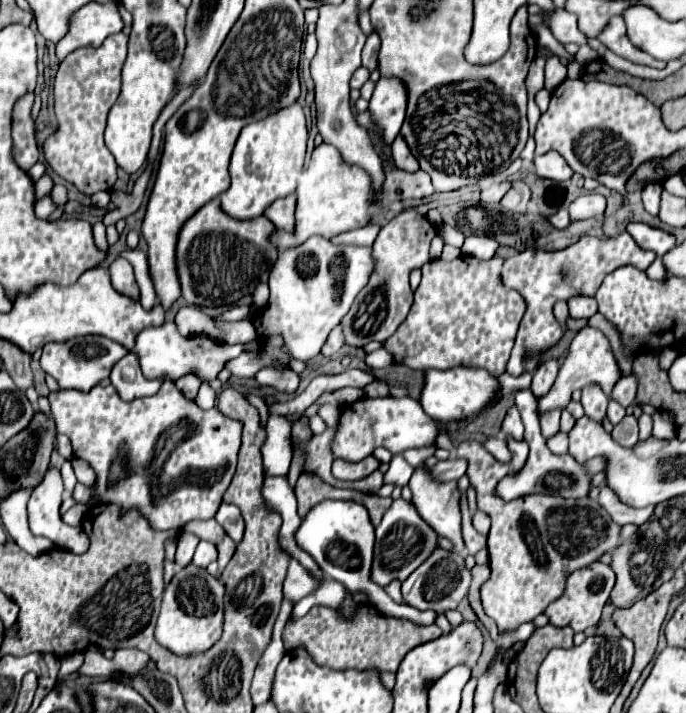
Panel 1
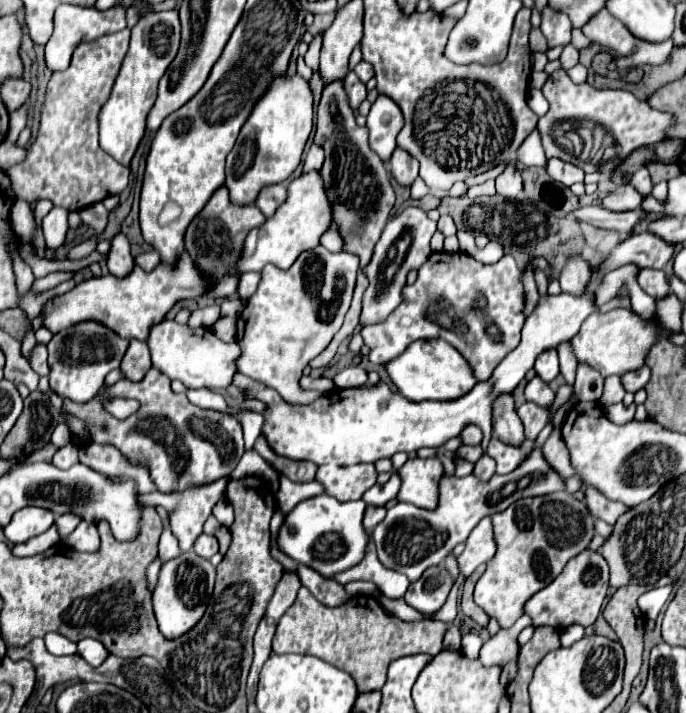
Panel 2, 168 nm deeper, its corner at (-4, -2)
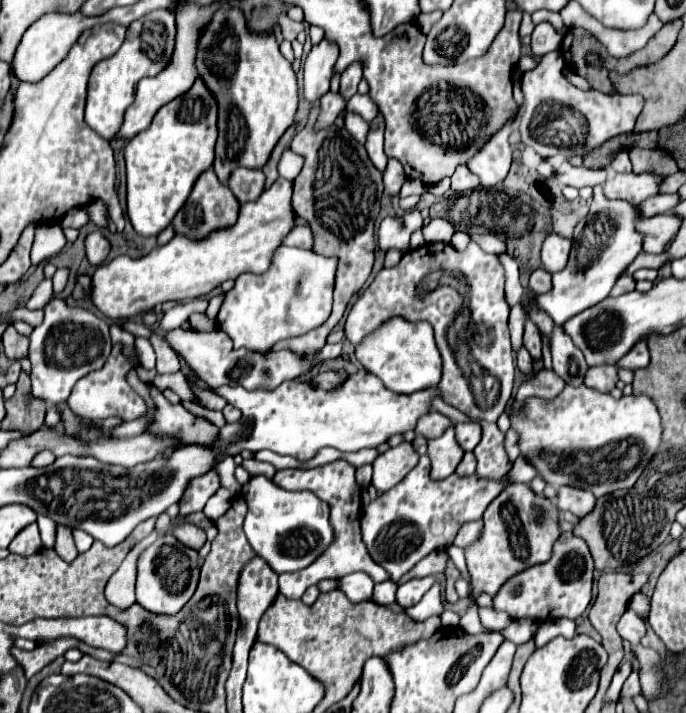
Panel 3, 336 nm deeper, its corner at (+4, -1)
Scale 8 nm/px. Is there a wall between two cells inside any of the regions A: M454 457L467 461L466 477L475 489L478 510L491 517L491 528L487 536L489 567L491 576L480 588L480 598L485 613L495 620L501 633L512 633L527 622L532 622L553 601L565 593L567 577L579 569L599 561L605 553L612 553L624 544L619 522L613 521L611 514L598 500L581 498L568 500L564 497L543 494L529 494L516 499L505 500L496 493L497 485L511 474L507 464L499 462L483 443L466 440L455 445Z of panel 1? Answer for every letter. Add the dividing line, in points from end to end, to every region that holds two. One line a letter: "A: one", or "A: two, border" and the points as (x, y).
A: one

